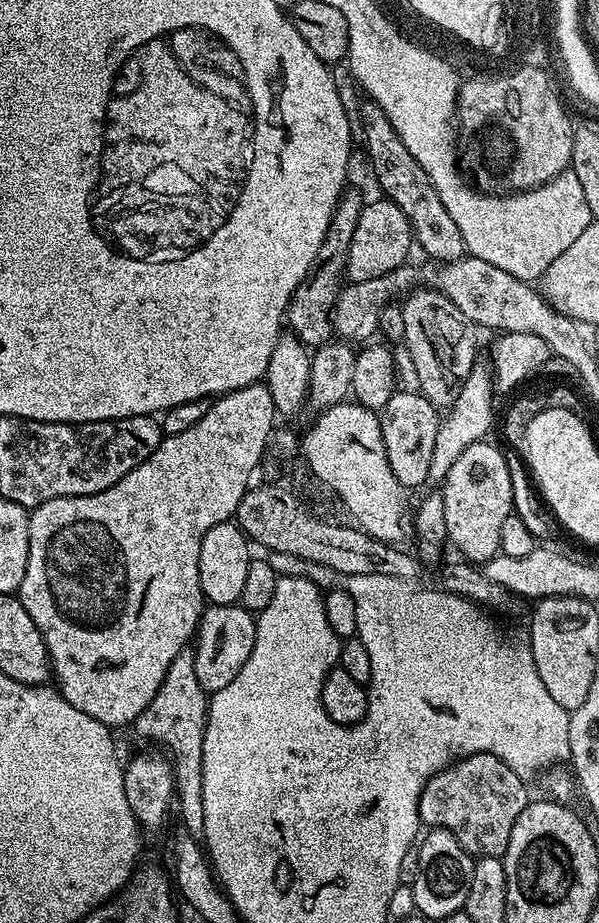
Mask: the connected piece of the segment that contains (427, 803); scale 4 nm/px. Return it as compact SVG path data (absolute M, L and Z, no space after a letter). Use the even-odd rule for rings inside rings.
M475 752L429 776L420 795L421 825L444 828L458 838L468 855L504 857L510 846L510 830L518 814L530 802L525 777L514 774L502 758L489 752Z

